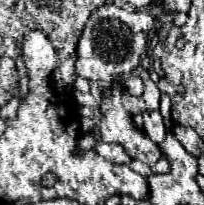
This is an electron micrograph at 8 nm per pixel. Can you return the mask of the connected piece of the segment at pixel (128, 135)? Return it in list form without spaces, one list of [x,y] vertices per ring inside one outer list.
[[[118,81],[102,93],[100,101],[100,139],[106,143],[118,143],[130,153],[132,159],[160,159],[160,147],[150,141],[150,137],[132,125],[130,115],[124,111],[122,101],[122,87]]]

